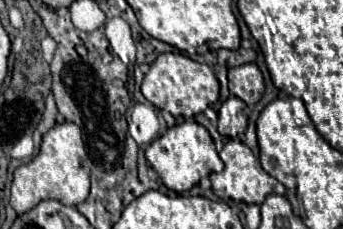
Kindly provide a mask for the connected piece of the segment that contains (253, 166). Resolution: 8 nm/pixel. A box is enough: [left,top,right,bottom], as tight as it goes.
[211,141,285,205]

